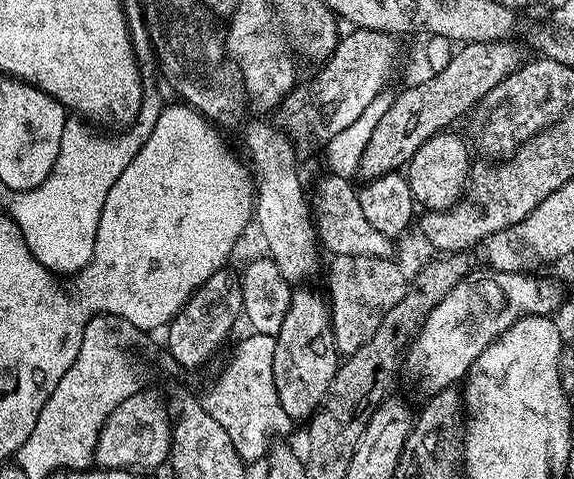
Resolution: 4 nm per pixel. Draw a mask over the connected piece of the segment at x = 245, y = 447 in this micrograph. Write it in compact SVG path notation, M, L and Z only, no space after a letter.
M261 333L247 334L236 347L232 359L221 373L213 389L201 396L204 411L228 432L236 453L245 463L267 456L272 438L286 435L294 427L282 410L274 387L274 343L276 338Z

